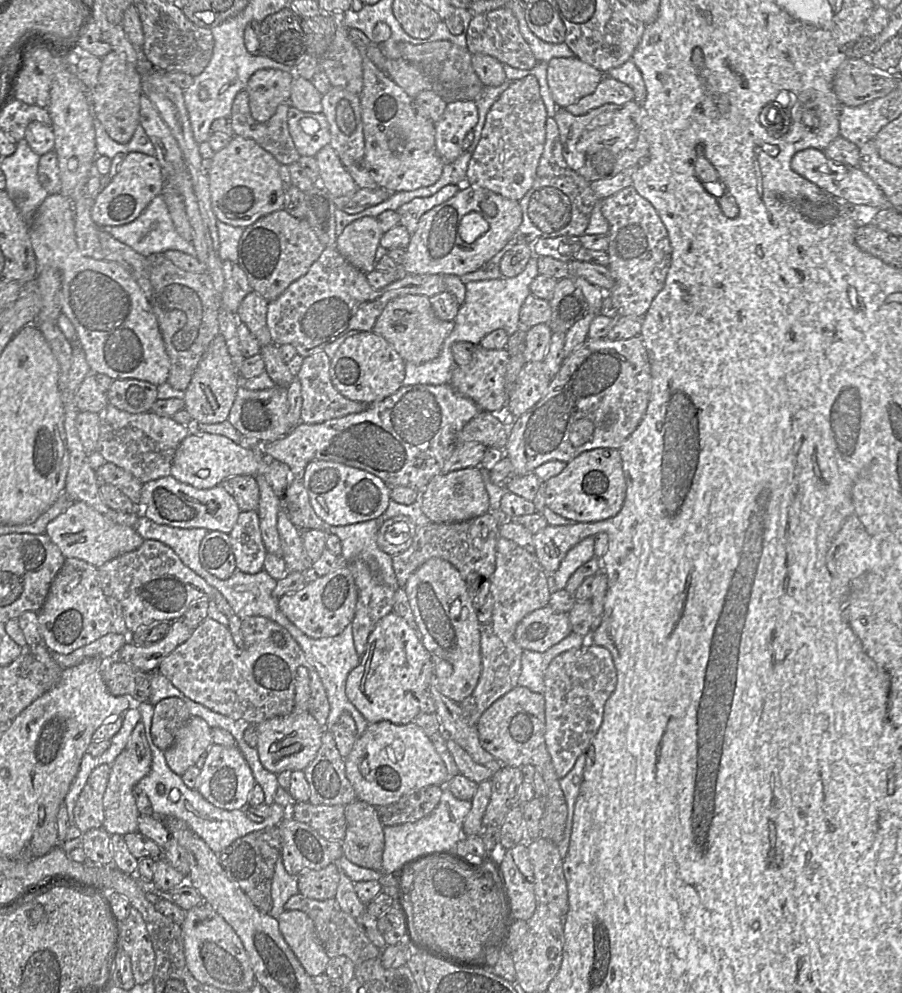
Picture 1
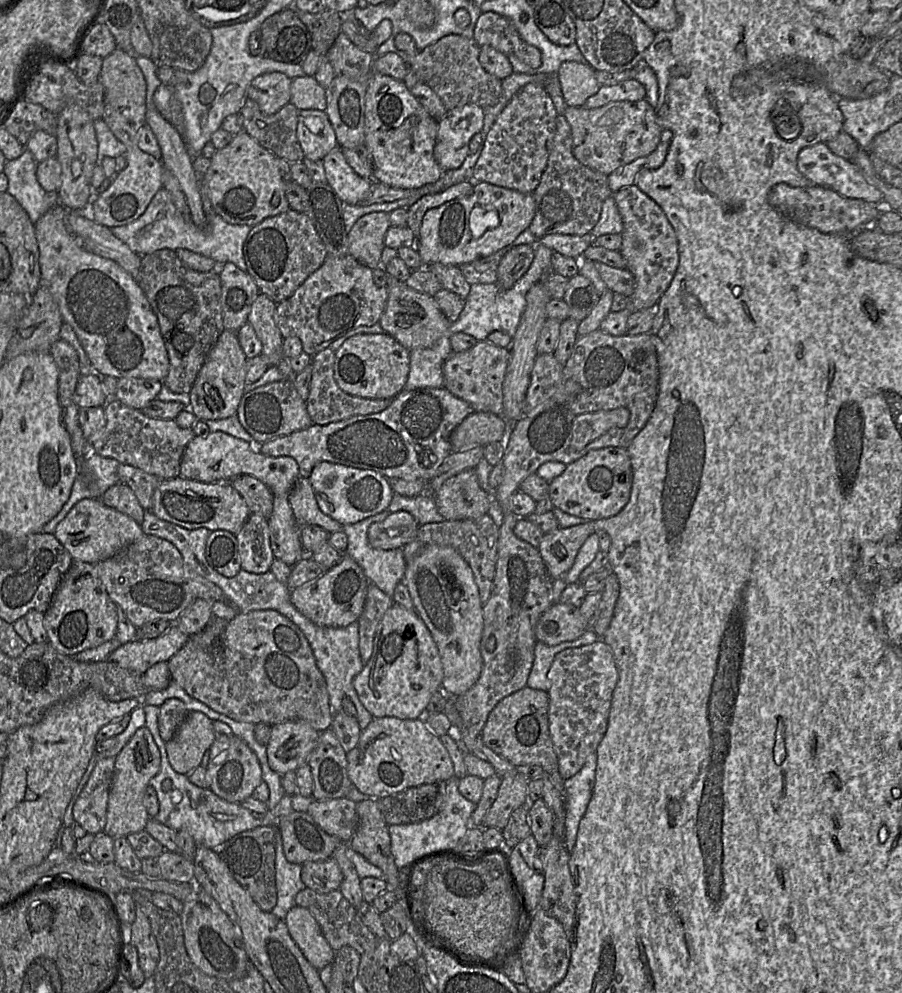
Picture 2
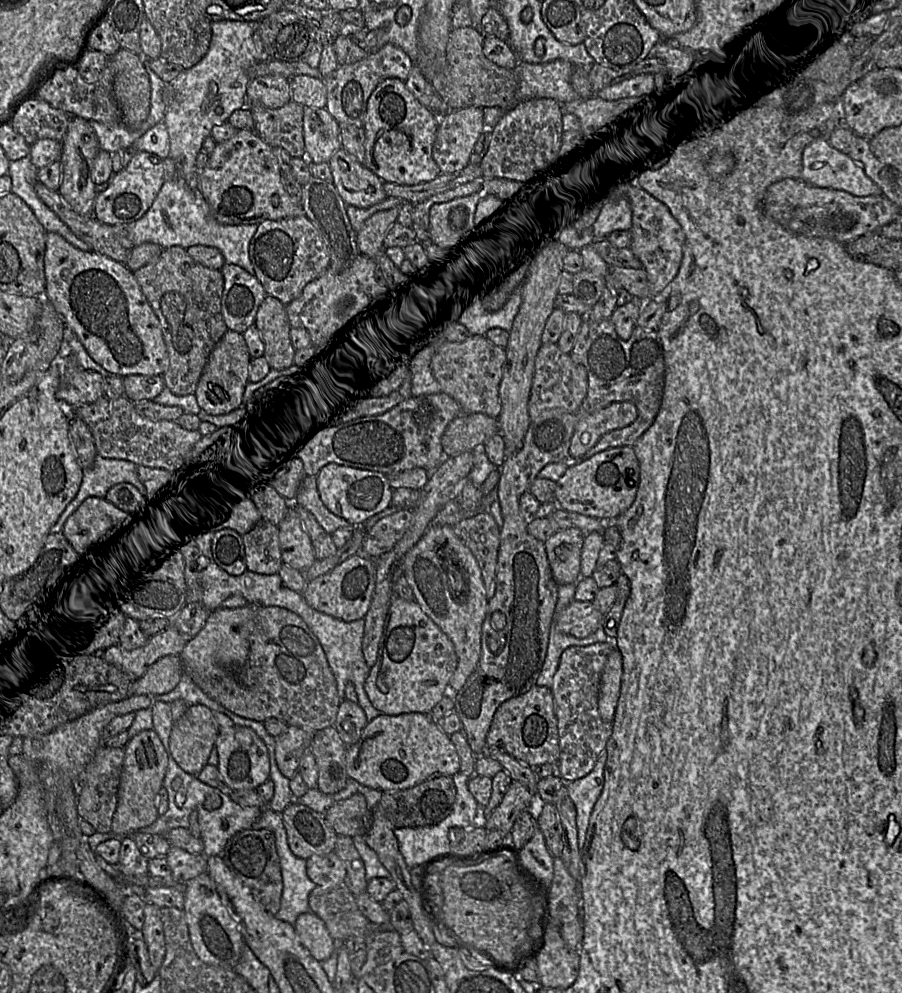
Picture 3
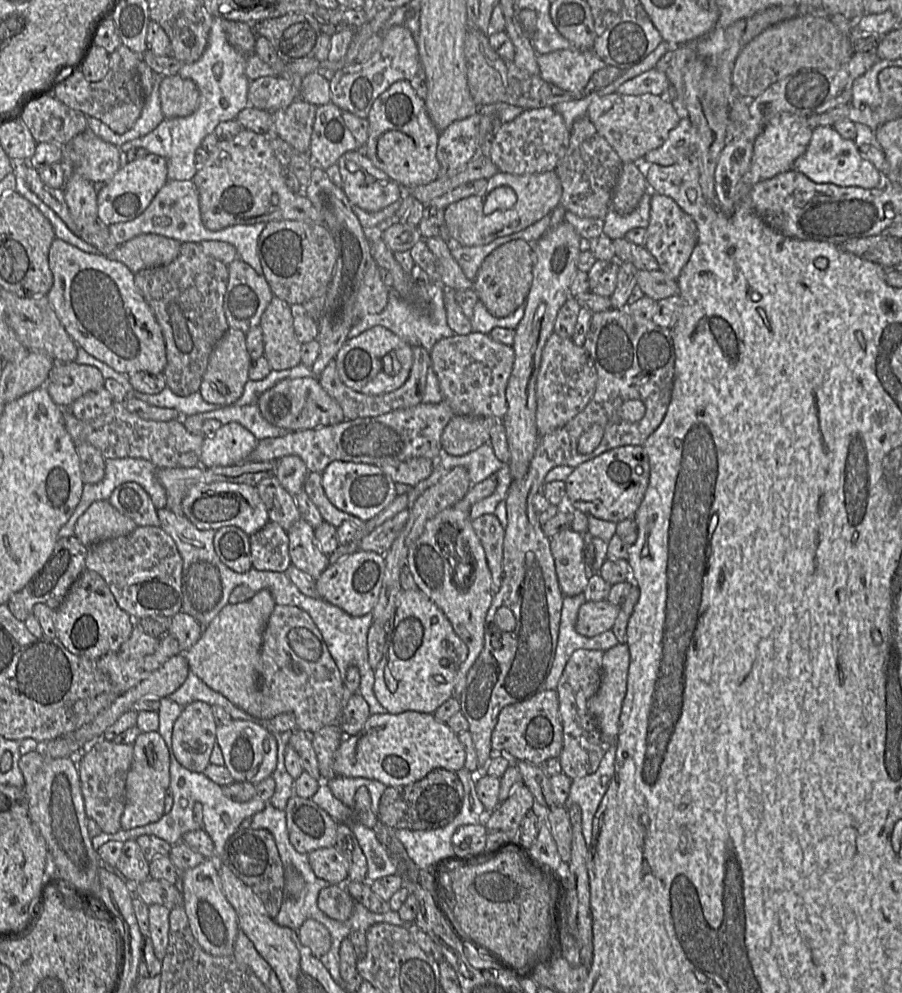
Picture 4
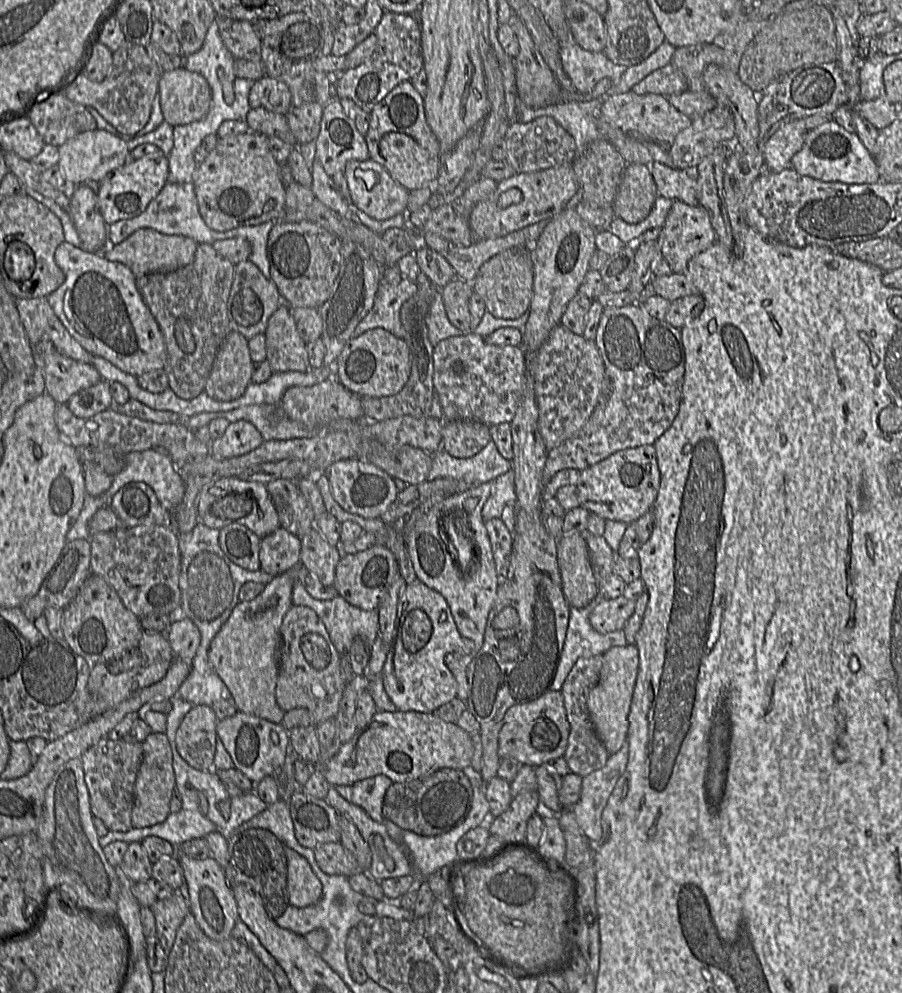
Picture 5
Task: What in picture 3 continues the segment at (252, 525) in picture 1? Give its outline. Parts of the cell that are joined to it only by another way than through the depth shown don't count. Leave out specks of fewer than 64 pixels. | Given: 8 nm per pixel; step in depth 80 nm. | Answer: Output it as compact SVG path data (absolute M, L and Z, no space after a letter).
M260 518L242 538L247 570L262 575L278 573L283 562L276 525Z

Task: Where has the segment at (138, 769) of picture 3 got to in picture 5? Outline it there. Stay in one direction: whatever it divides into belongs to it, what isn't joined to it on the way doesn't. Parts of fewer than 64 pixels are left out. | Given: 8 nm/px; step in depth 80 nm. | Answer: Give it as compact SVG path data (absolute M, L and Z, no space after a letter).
M165 733L149 734L142 743L143 758L134 785L134 804L131 812L133 828L144 828L165 821L170 811L171 798L176 789L173 754Z

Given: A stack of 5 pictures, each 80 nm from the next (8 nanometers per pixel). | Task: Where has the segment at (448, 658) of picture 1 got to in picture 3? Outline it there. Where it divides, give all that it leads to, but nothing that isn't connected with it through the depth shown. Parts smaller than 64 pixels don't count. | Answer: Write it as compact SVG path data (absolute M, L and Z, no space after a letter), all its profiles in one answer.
M430 525L404 556L402 574L422 611L453 643L457 666L448 685L456 691L452 694L454 696L475 670L481 657L482 625L489 599L472 552L457 535L455 542L447 542L449 534L455 532L448 525Z

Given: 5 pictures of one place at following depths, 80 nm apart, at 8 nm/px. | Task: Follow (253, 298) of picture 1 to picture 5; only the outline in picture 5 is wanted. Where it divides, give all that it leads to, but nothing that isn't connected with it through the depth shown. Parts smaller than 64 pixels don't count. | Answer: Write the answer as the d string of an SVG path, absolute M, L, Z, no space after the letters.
M282 302L265 331L267 360L274 372L306 372L311 368L306 342L301 338L292 307Z

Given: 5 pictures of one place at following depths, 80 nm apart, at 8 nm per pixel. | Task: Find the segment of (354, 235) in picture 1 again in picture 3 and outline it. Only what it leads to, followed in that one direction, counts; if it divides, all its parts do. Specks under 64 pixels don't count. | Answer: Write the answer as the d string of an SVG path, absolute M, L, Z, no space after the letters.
M399 207L374 213L357 232L357 244L361 255L376 259L384 252L384 238L397 221Z

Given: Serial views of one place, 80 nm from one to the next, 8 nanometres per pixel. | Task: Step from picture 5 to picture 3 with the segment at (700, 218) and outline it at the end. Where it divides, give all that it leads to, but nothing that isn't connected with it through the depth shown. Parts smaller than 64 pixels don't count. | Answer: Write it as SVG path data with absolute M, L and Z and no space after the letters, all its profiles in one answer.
M640 185L629 189L632 206L631 244L629 248L642 263L649 282L651 297L660 294L676 277L681 266L685 233L669 208Z

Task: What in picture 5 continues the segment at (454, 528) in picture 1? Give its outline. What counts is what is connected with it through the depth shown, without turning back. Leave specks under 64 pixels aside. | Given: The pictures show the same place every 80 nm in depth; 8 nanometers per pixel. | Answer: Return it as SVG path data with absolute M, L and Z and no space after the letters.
M500 518L485 521L496 565L497 580L501 586L508 575L513 545L513 534Z

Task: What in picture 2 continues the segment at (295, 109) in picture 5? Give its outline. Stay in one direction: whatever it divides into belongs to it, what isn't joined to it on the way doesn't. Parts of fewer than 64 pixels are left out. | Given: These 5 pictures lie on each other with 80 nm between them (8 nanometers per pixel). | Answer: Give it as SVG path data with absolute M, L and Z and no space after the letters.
M247 98L238 114L242 118L243 131L276 157L294 163L305 159L297 138L299 111L289 102L276 113L267 116L255 101Z

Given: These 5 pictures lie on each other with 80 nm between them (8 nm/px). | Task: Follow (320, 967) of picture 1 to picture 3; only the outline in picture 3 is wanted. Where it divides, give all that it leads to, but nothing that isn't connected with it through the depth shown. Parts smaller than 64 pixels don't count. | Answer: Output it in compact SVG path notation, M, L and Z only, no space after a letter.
M312 912L300 914L293 927L301 944L319 962L323 962L334 952L334 940L325 923Z

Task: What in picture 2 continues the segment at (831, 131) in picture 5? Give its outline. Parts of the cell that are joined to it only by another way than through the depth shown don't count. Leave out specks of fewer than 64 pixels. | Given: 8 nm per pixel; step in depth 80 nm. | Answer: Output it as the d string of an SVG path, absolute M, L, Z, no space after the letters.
M817 143L802 149L797 157L797 168L813 185L828 187L844 197L870 203L881 203L883 200L881 191L865 179L854 162L832 153L827 143Z

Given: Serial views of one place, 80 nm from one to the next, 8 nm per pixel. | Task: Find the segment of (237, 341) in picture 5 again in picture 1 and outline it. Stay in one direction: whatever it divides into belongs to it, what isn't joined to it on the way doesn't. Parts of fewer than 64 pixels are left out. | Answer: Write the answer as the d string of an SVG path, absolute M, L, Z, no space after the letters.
M217 335L210 343L184 391L184 409L189 412L193 420L203 424L222 423L228 419L241 384L242 377L232 361L226 341L222 335Z

